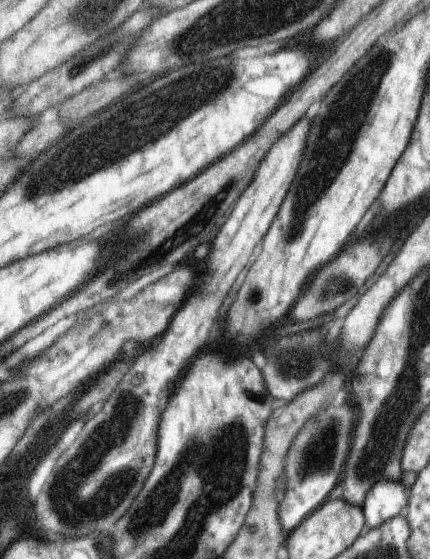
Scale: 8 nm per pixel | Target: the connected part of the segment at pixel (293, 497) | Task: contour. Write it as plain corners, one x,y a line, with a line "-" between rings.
343,401
339,405
327,406
317,411
294,435
286,451
282,469
284,491
277,510
278,522
285,531
292,532
311,515
311,511
315,512
337,483
343,461
349,456
349,437
353,423
355,407

